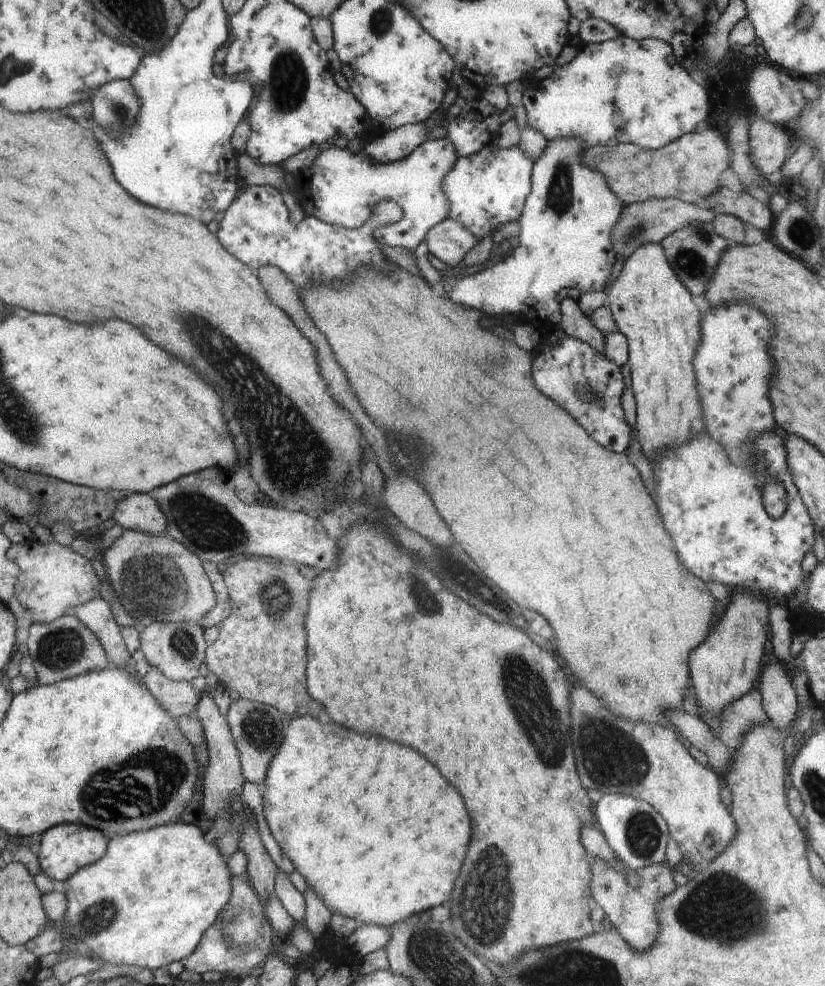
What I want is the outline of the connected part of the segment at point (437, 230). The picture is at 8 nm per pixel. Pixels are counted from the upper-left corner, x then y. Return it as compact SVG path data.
M448 217L433 226L425 236L429 253L455 267L477 244L477 238L460 223Z

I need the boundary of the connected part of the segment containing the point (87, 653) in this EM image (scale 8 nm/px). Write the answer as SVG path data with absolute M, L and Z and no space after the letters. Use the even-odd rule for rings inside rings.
M69 613L57 618L50 624L32 623L24 640L28 655L36 669L37 680L42 685L56 684L92 671L101 671L110 666L103 646L98 637L74 615Z

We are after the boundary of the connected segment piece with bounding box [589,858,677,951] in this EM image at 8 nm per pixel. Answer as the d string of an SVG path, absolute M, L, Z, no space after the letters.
M592 858L589 882L591 898L593 904L604 910L612 926L632 950L647 951L659 933L657 905L664 897L672 894L677 886L672 879L673 870L667 864L653 864L636 871L641 880L639 888L632 888L626 883L625 873L629 869L620 860L617 860L617 864L612 867L604 859Z

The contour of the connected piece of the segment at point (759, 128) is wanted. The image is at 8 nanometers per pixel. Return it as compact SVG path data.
M764 119L752 122L749 126L750 162L762 176L770 176L780 170L786 162L791 136L783 126Z

